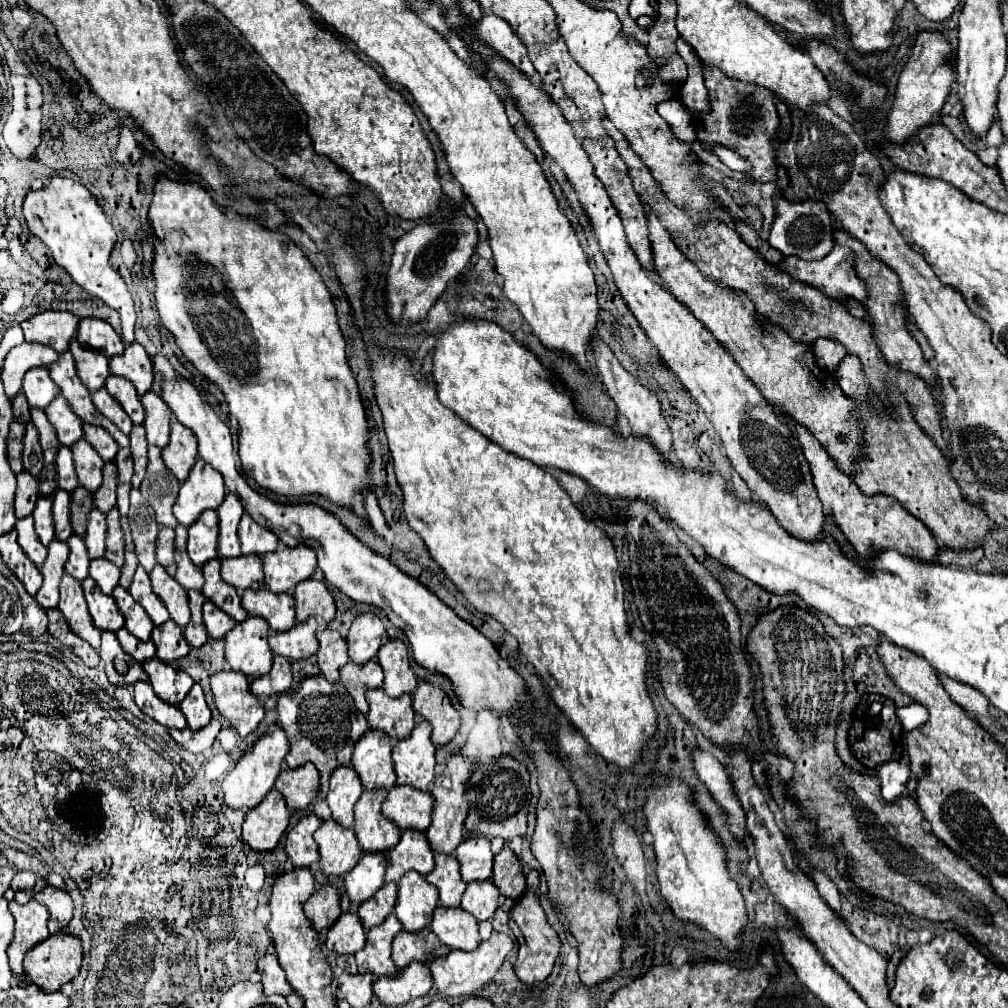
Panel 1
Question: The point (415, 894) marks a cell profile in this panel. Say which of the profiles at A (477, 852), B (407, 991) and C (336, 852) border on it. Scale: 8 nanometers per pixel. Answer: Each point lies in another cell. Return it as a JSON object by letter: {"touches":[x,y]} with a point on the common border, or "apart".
{"A":"apart","B":"apart","C":"apart"}

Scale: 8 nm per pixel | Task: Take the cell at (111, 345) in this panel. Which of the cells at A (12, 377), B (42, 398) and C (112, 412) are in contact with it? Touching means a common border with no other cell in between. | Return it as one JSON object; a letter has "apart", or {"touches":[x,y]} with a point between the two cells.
{"A":"apart","B":"apart","C":"apart"}

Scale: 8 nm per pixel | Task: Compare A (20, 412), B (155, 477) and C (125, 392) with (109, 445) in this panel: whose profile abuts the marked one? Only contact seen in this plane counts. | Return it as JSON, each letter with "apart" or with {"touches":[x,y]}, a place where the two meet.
{"A":"apart","B":"apart","C":"apart"}

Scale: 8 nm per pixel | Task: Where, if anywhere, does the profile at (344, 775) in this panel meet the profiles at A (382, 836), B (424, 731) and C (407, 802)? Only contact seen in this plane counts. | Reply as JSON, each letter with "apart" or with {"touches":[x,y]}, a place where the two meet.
{"A":{"touches":[353,808]},"B":"apart","C":"apart"}

